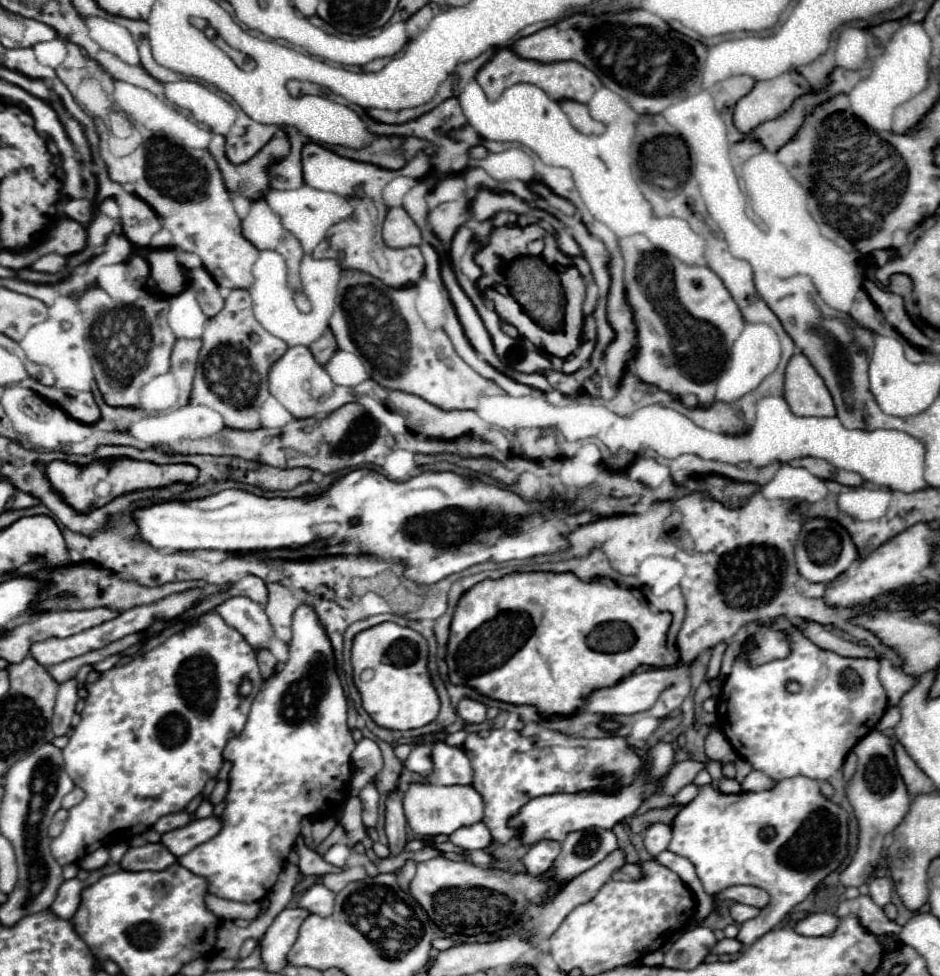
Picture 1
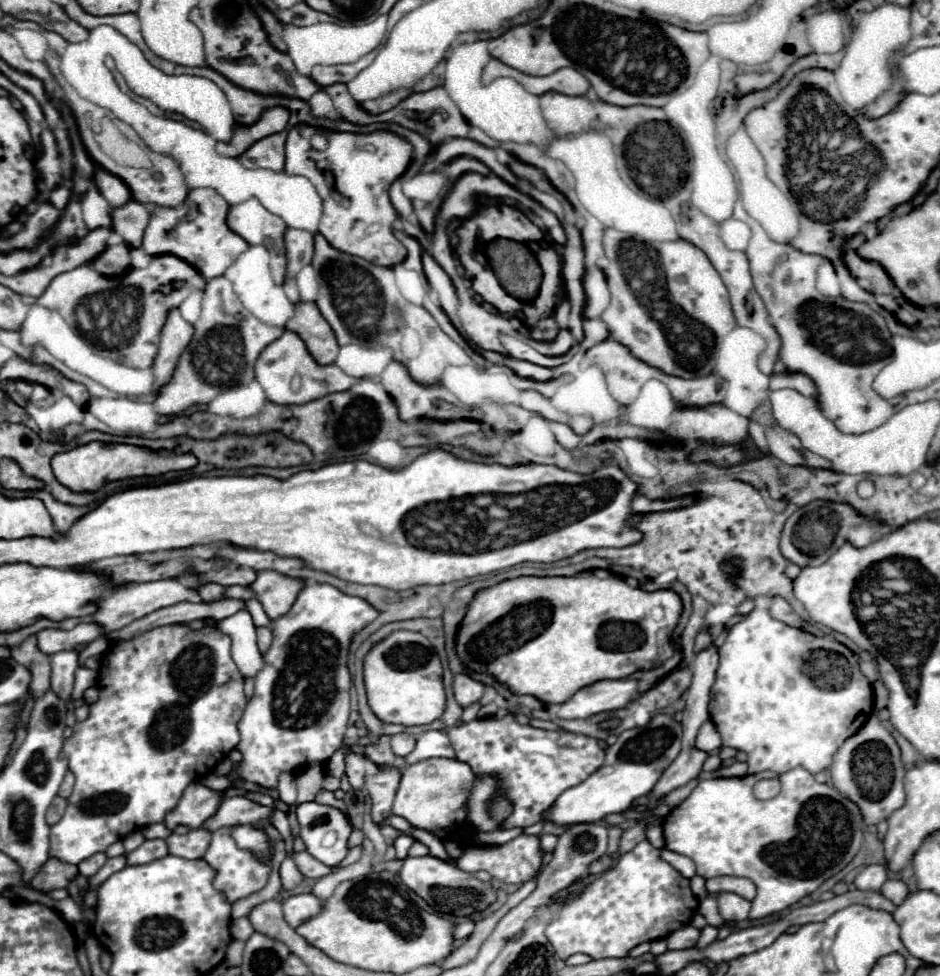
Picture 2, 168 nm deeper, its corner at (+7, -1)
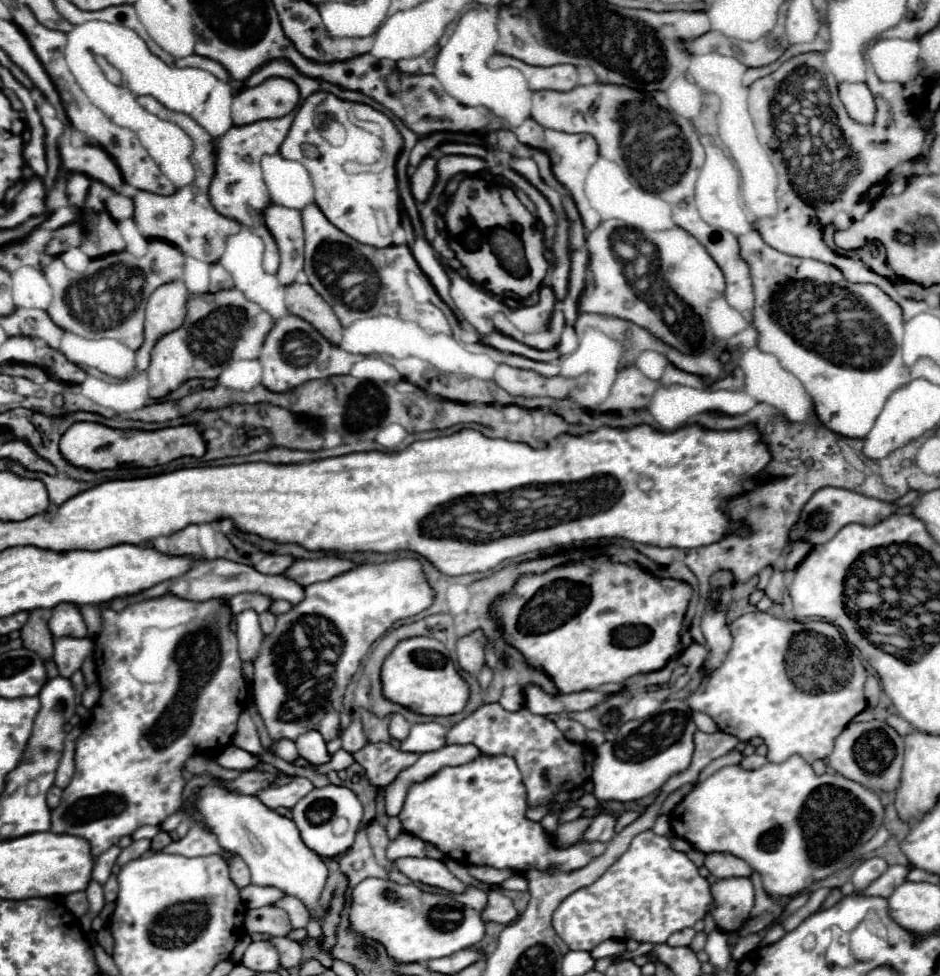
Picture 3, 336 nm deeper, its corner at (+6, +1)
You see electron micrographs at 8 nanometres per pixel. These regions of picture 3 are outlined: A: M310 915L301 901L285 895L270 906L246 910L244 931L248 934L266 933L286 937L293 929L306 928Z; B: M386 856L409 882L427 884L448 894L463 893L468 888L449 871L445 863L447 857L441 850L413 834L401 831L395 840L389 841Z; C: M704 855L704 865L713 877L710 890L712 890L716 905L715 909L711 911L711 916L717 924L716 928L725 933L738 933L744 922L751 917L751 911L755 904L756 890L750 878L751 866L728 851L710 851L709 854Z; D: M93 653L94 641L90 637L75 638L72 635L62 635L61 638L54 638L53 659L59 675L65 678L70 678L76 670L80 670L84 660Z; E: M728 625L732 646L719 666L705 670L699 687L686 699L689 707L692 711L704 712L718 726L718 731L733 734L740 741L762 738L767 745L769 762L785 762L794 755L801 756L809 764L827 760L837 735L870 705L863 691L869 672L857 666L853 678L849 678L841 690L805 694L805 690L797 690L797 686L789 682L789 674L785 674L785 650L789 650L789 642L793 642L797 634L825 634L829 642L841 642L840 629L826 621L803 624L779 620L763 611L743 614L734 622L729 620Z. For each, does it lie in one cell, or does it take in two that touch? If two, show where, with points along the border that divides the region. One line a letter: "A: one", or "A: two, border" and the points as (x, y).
A: two, border (272, 905), (286, 913), (289, 924), (294, 928)
B: two, border (444, 860), (430, 857), (404, 856), (399, 857), (393, 864)
C: two, border (749, 877), (732, 876), (713, 880)
D: one
E: one

